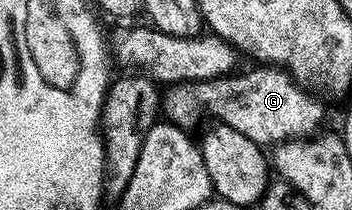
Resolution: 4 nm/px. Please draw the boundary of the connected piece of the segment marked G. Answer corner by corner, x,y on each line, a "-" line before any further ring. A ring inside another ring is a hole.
254,68
258,69
248,70
243,77
227,75
213,77
210,81
182,81
179,85
169,86
160,101
165,120
190,131
210,109
211,118
215,122
240,131
241,135
246,135
261,147
273,147
283,141
309,139
323,128
325,107
316,98
309,97
314,95
299,85
285,69

